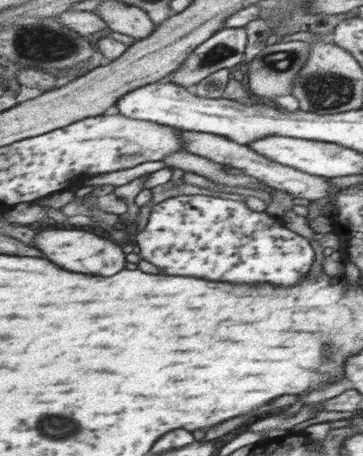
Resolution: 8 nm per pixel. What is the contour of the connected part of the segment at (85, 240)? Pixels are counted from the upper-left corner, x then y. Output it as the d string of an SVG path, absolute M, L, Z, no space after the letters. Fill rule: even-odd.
M49 229L39 233L37 237L37 247L49 257L53 259L57 265L61 267L69 267L69 271L77 271L77 273L89 273L89 275L117 275L123 269L127 269L127 253L123 251L123 247L119 247L117 243L103 239L95 233L89 231L71 231L71 229Z

